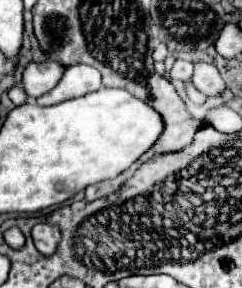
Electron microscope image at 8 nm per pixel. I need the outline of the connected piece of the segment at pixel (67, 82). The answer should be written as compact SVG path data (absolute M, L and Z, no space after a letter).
M75 64L65 70L63 78L51 92L39 96L35 102L39 106L53 106L53 104L59 104L59 102L65 102L71 98L85 96L99 88L101 88L99 70L95 70L93 66L87 66L87 64Z

